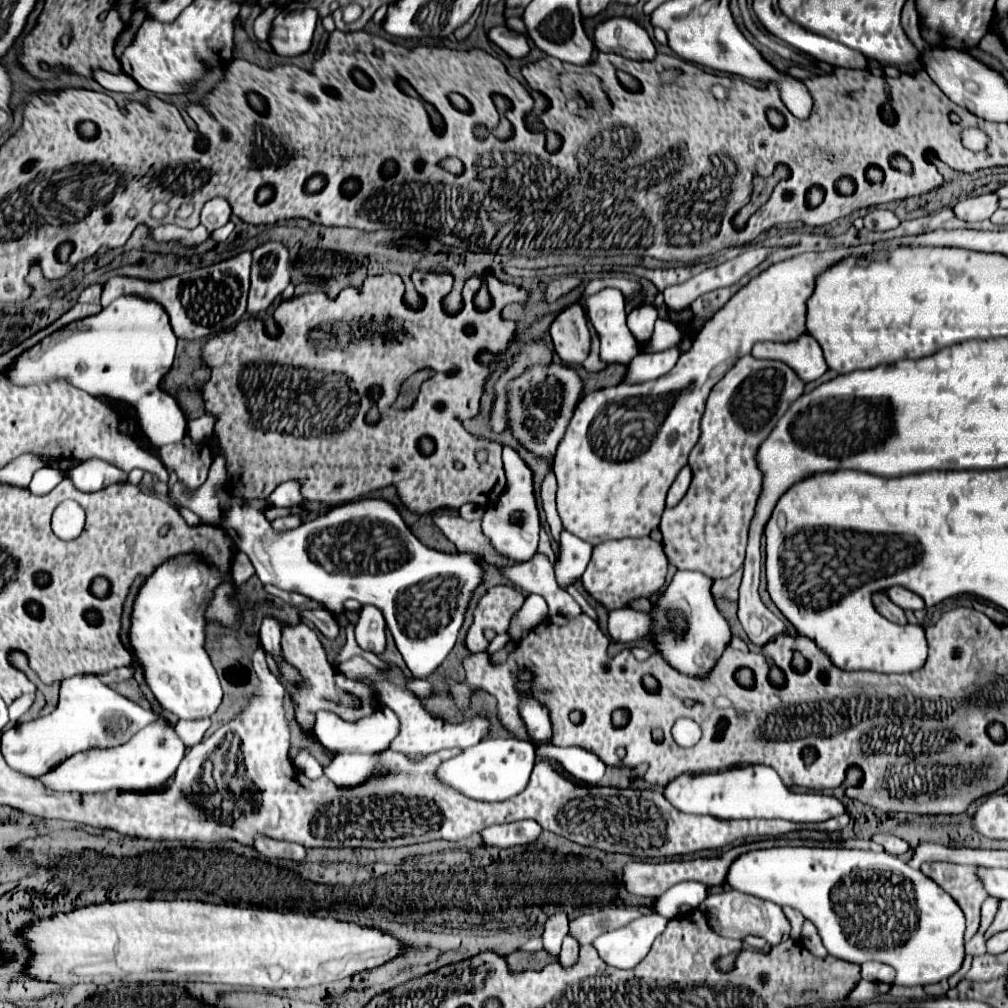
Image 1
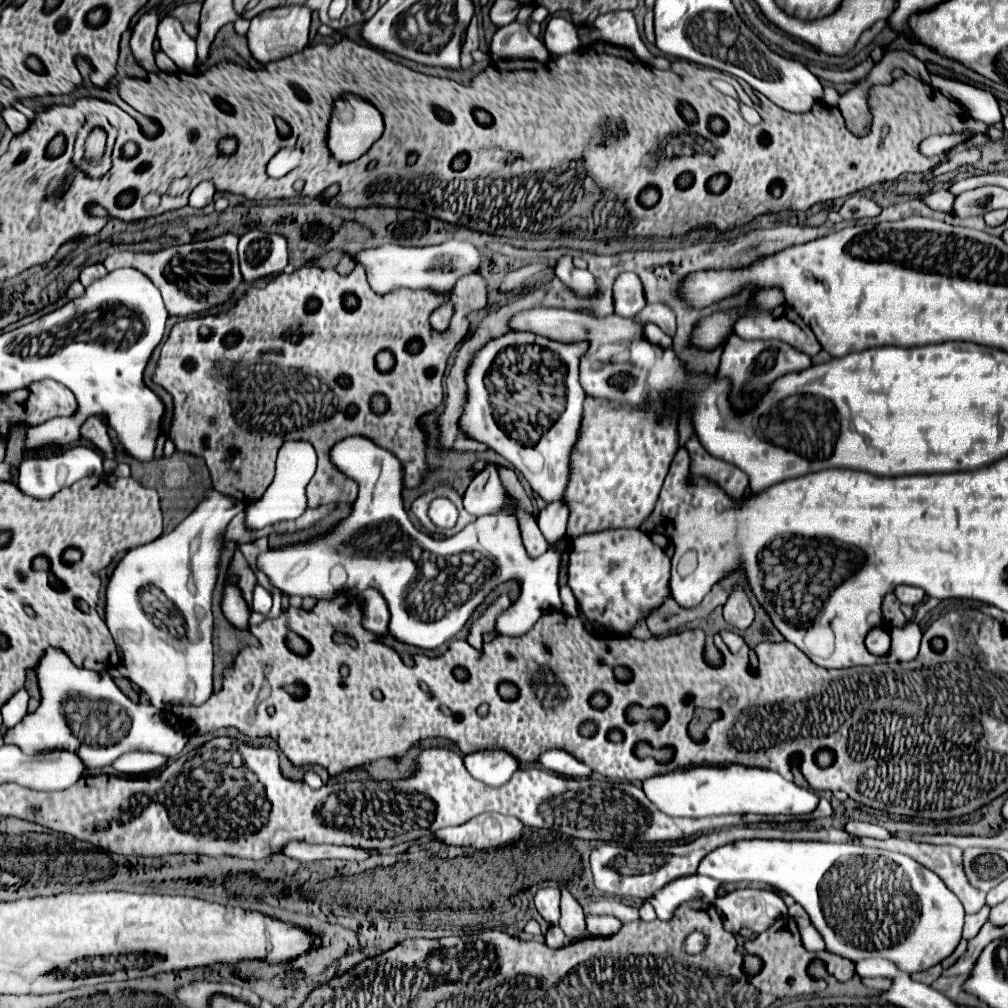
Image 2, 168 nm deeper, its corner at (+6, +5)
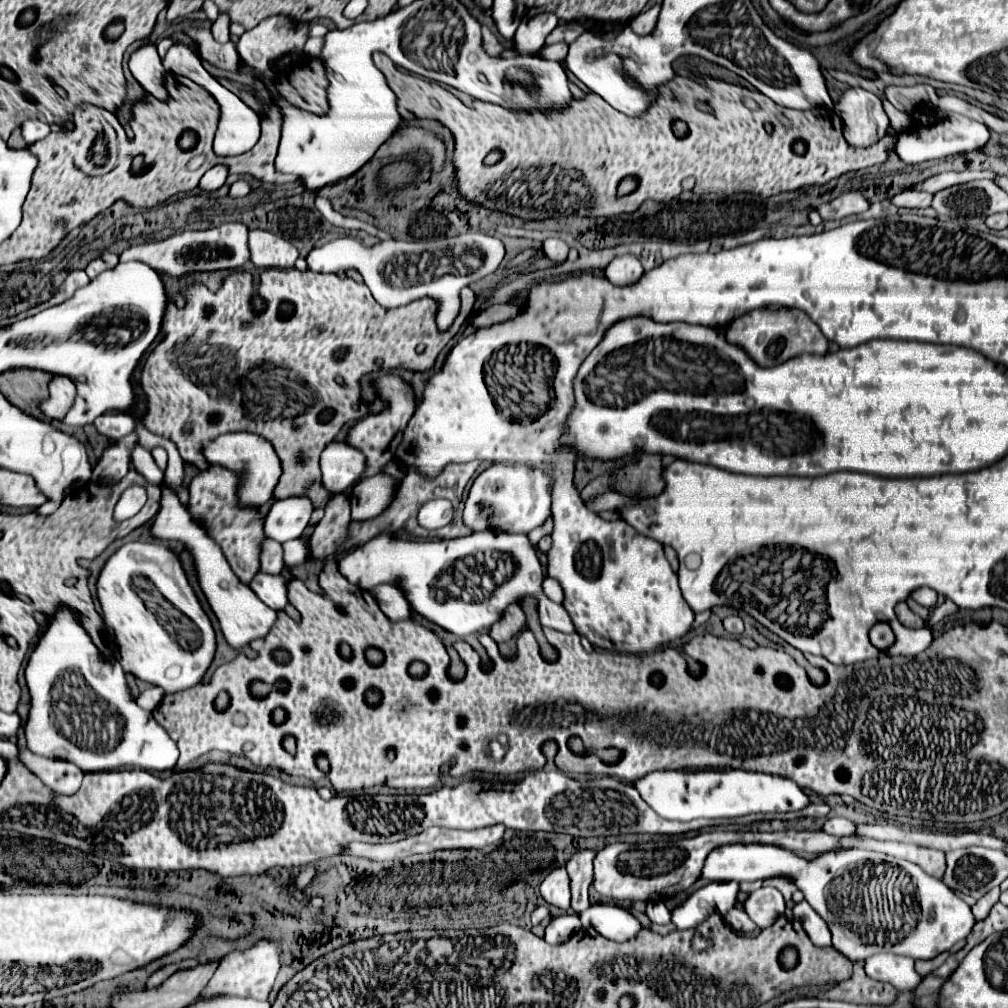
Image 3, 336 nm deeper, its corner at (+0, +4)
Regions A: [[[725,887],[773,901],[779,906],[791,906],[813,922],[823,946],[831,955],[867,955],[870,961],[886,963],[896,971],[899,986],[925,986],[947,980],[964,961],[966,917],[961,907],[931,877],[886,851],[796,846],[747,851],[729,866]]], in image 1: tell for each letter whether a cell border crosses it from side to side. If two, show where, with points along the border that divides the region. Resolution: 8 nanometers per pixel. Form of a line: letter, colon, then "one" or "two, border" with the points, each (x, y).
A: one

